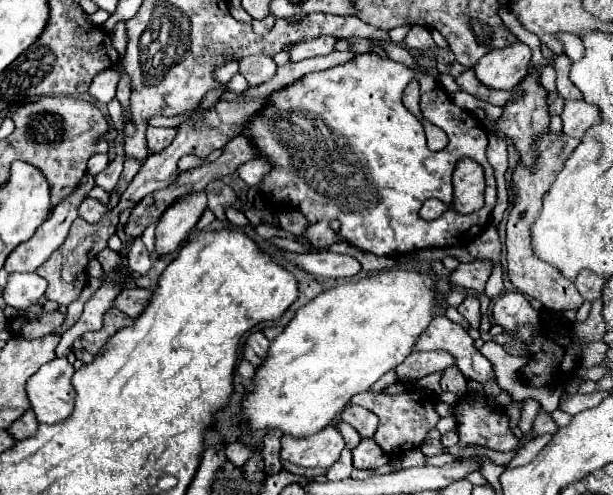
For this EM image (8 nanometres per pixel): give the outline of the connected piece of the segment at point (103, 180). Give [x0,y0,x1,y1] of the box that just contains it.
[94,155,124,193]

